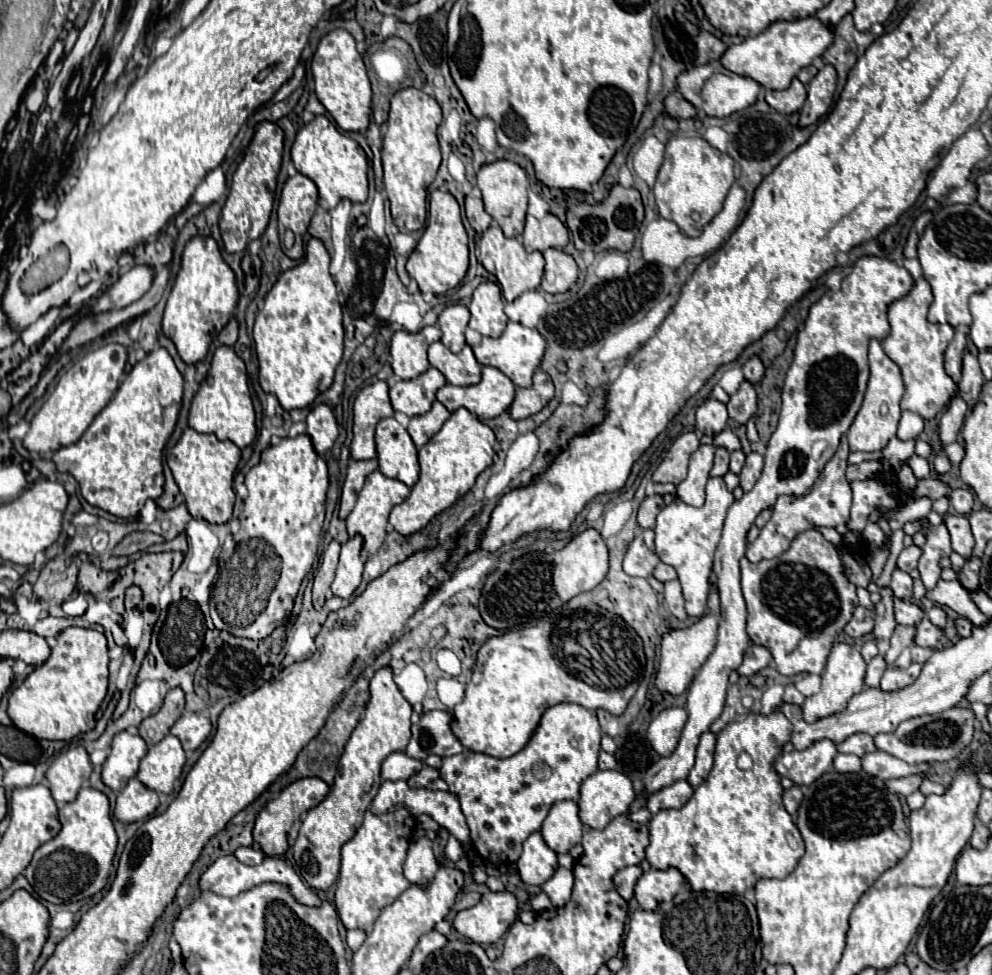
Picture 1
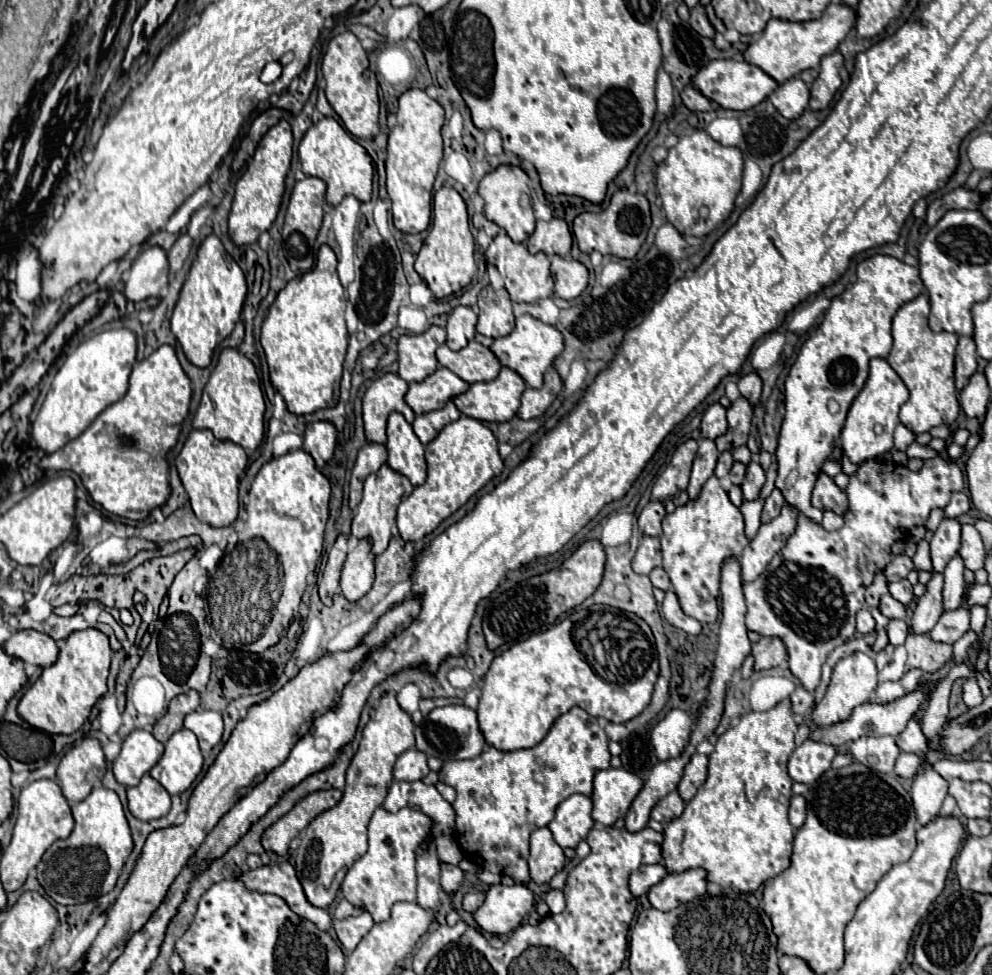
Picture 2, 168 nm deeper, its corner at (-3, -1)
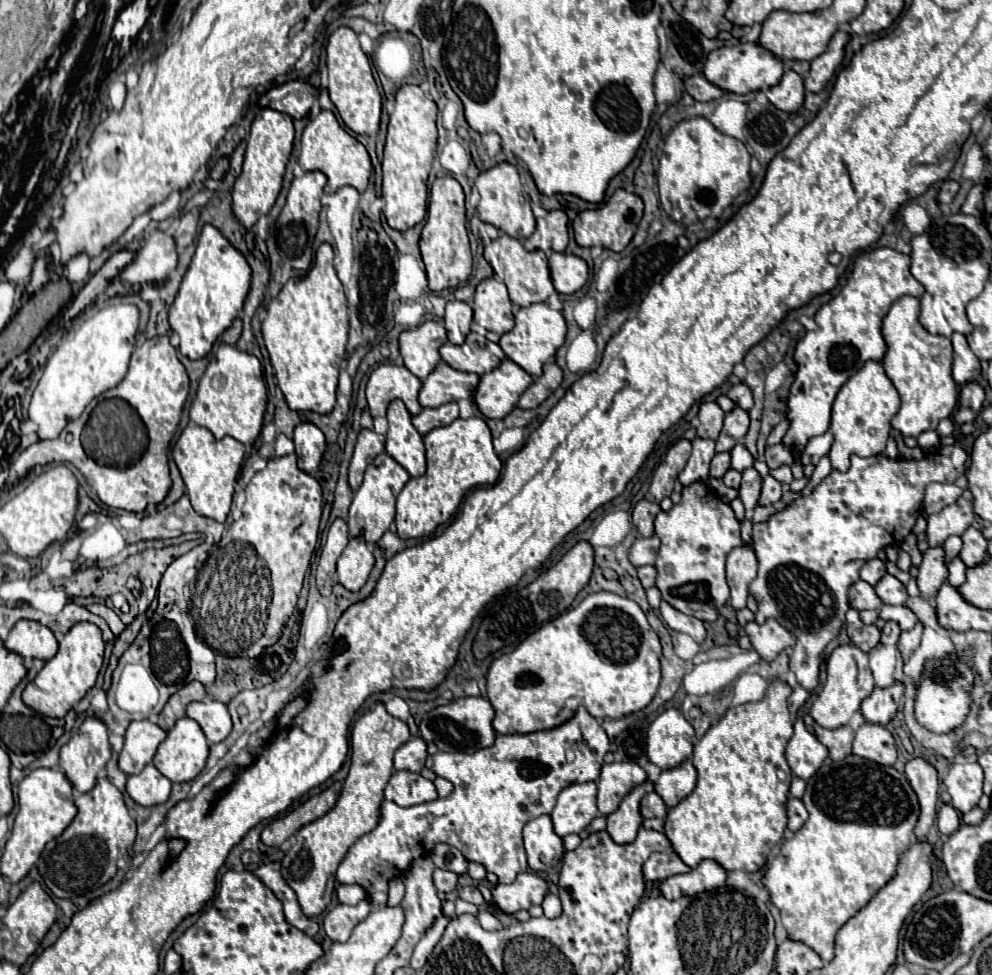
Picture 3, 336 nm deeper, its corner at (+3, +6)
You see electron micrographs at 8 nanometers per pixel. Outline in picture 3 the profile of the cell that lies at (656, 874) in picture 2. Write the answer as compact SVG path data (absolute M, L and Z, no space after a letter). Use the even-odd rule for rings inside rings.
M675 851L671 853L653 853L645 865L643 865L643 875L647 881L663 881L671 875L679 873L689 873L691 867L687 867Z

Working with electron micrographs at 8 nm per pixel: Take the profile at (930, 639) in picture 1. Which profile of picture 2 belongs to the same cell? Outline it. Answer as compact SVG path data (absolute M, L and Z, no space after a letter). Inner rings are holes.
M963 606L953 612L943 612L941 620L935 624L935 628L929 632L929 636L933 638L933 642L955 644L967 630L969 630L969 612Z

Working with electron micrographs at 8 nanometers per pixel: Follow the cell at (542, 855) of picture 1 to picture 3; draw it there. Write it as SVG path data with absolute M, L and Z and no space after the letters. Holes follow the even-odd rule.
M539 815L529 819L523 827L523 841L527 849L529 867L537 873L543 873L559 863L565 853L563 839L553 831L549 815Z

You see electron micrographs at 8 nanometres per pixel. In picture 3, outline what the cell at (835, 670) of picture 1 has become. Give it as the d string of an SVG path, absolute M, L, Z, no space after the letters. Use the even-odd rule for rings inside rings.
M839 645L829 659L827 665L827 681L811 705L811 717L825 729L837 729L841 725L847 725L851 715L859 711L861 701L875 689L871 669L867 665L867 653L863 653L857 645Z

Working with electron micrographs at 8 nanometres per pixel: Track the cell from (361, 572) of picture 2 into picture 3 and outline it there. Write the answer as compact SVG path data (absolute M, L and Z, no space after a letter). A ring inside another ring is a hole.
M363 537L351 539L347 549L341 553L337 561L339 583L349 591L359 591L365 585L373 565L375 565L375 557L369 551L365 539Z

